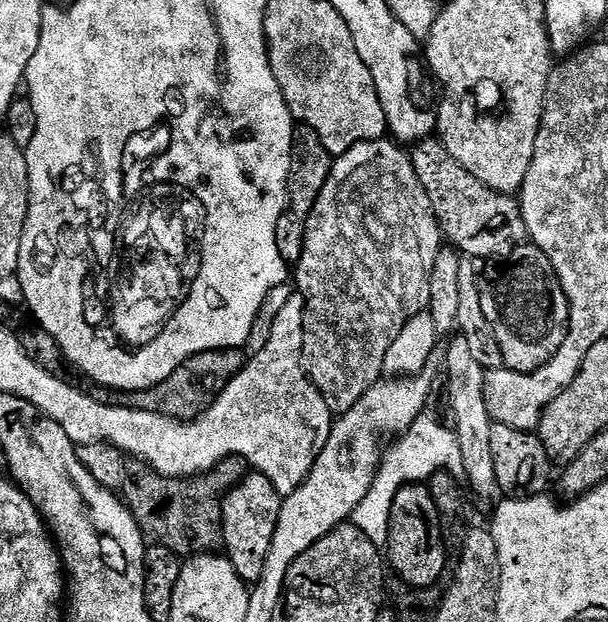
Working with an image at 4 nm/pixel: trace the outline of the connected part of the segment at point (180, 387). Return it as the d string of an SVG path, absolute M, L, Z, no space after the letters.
M223 348L222 350L203 352L187 360L185 364L180 364L178 370L174 370L174 374L170 374L170 378L158 382L144 392L131 393L131 407L170 416L173 420L195 420L208 408L204 404L204 394L202 394L204 386L212 384L212 380L216 382L218 378L226 378L228 374L234 374L234 370L241 372L245 363L246 352L244 348Z

